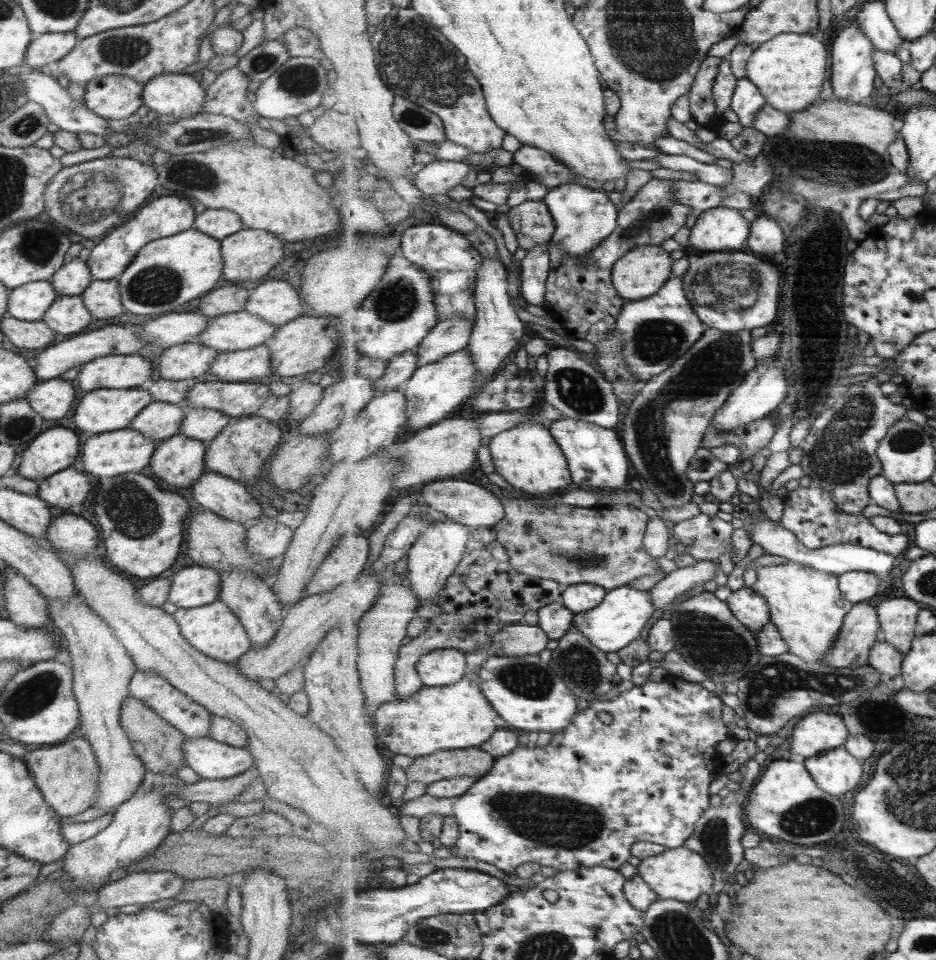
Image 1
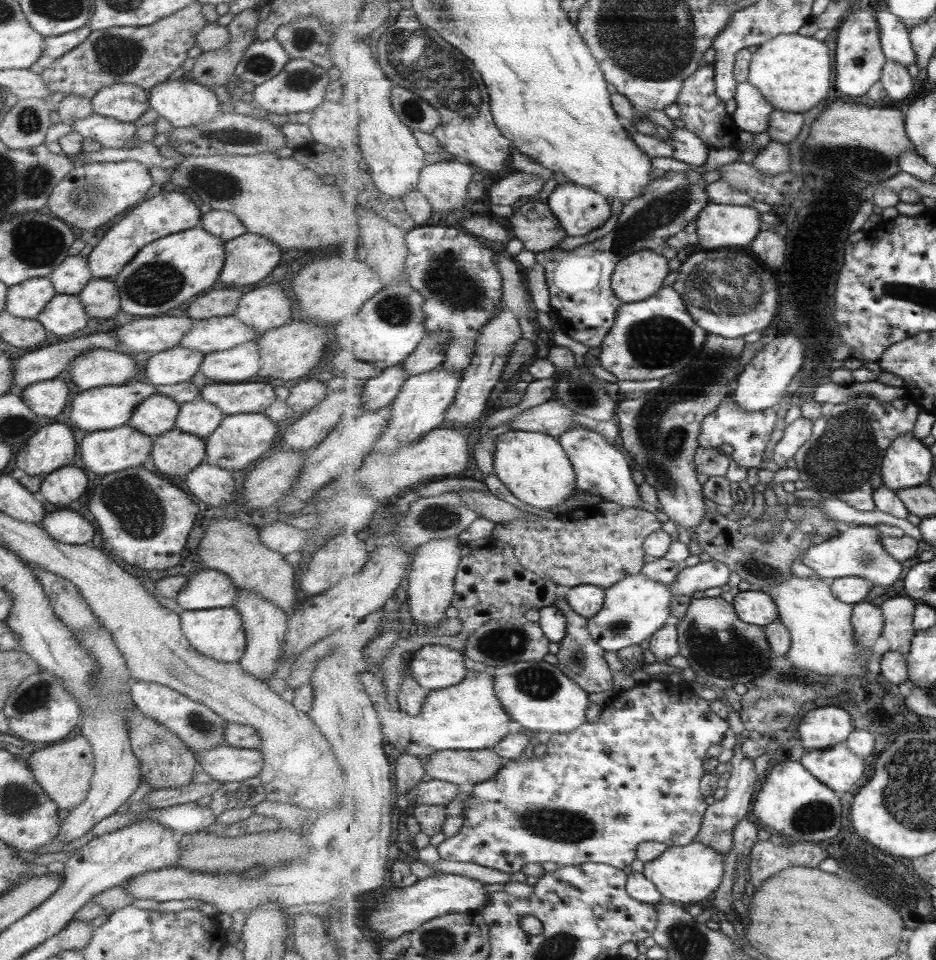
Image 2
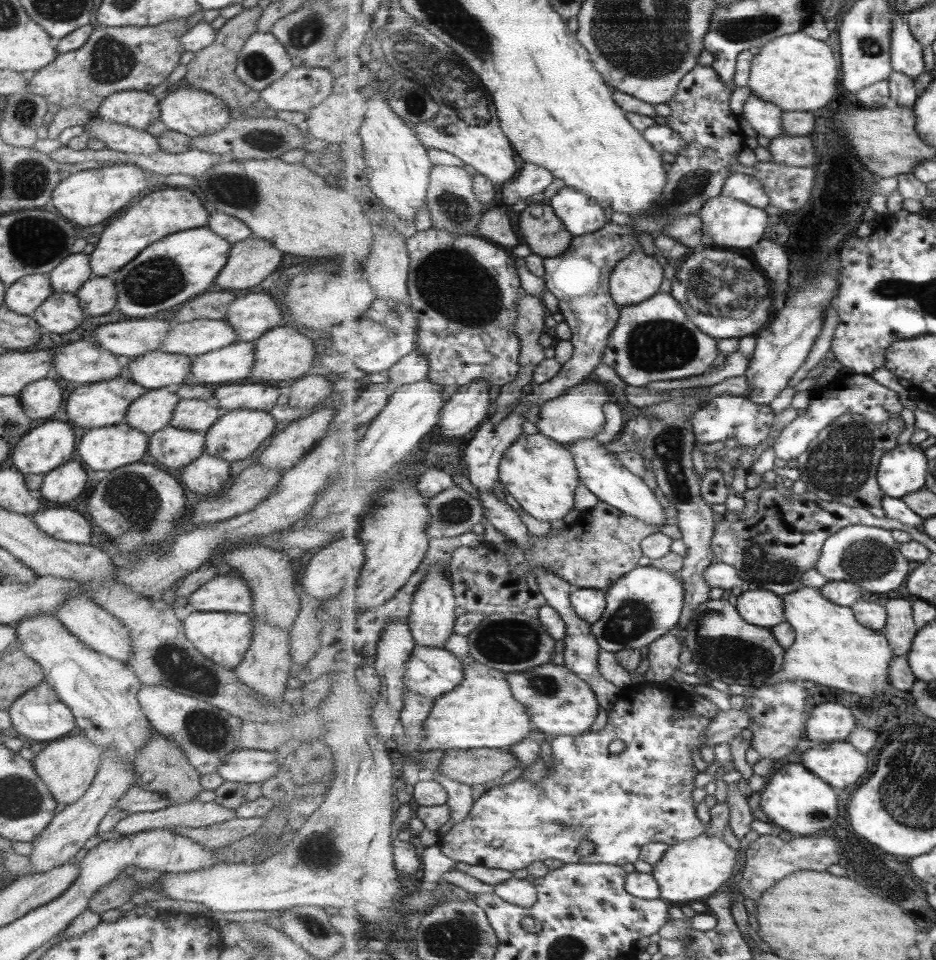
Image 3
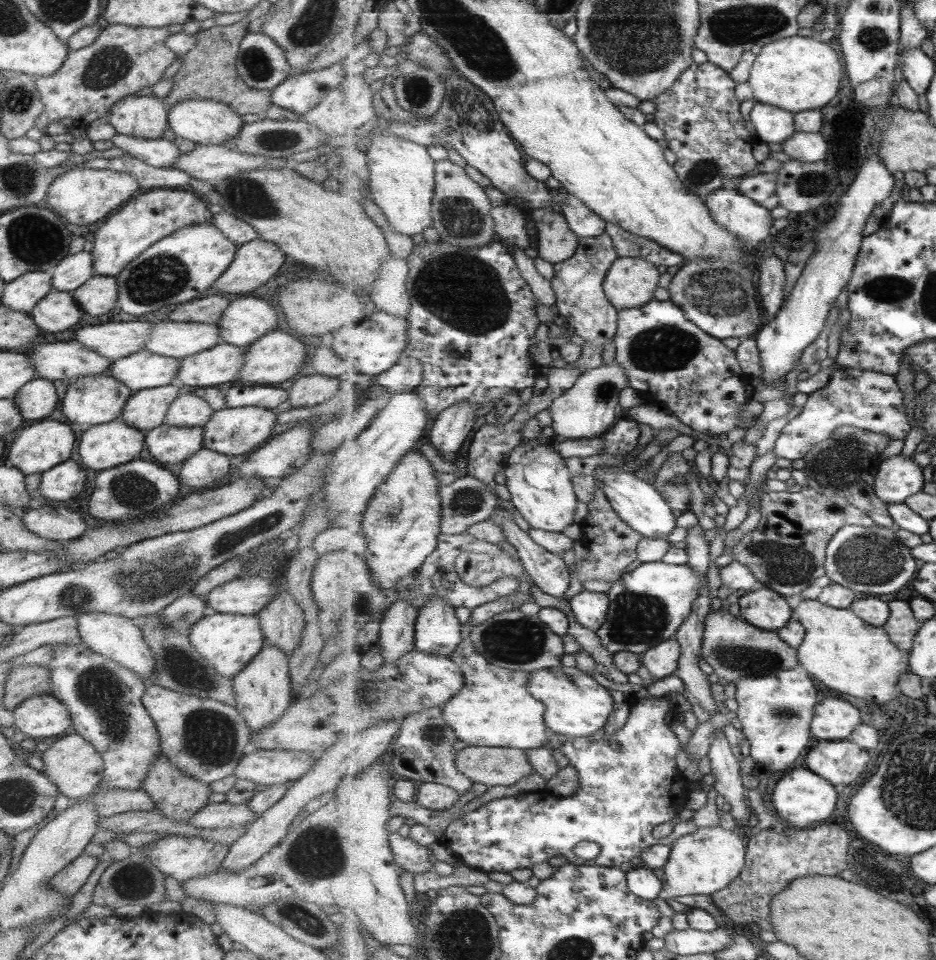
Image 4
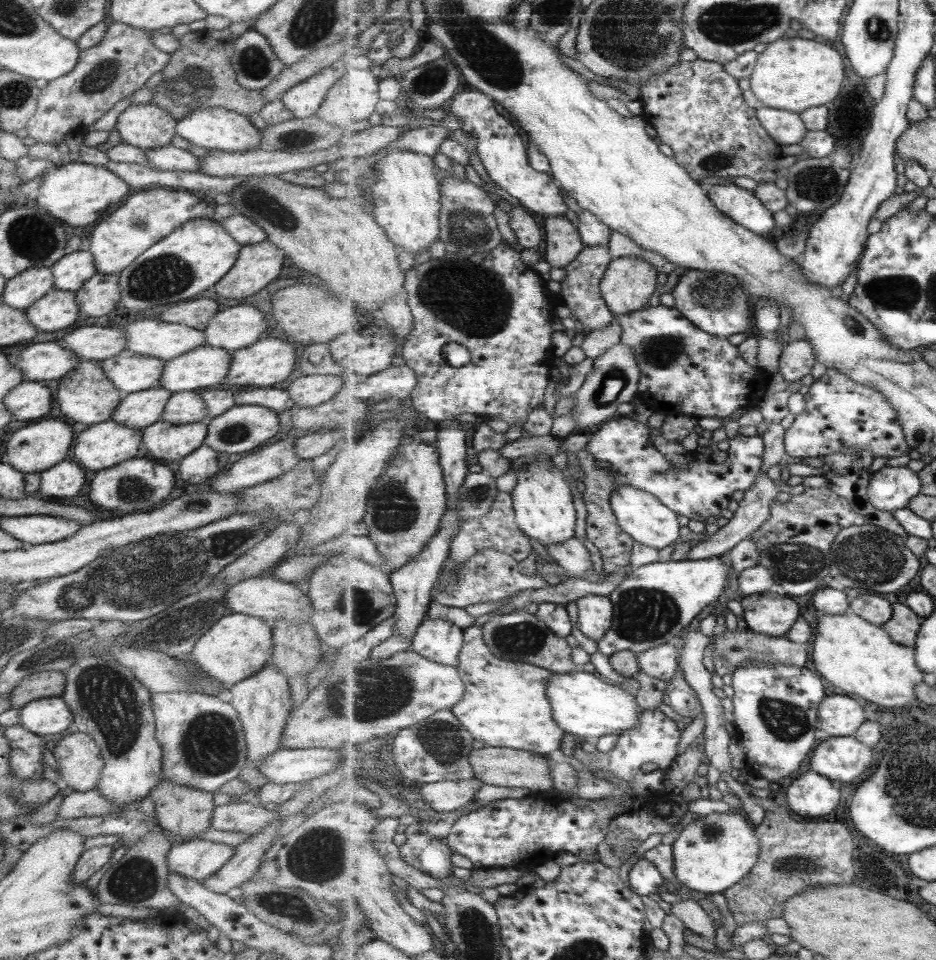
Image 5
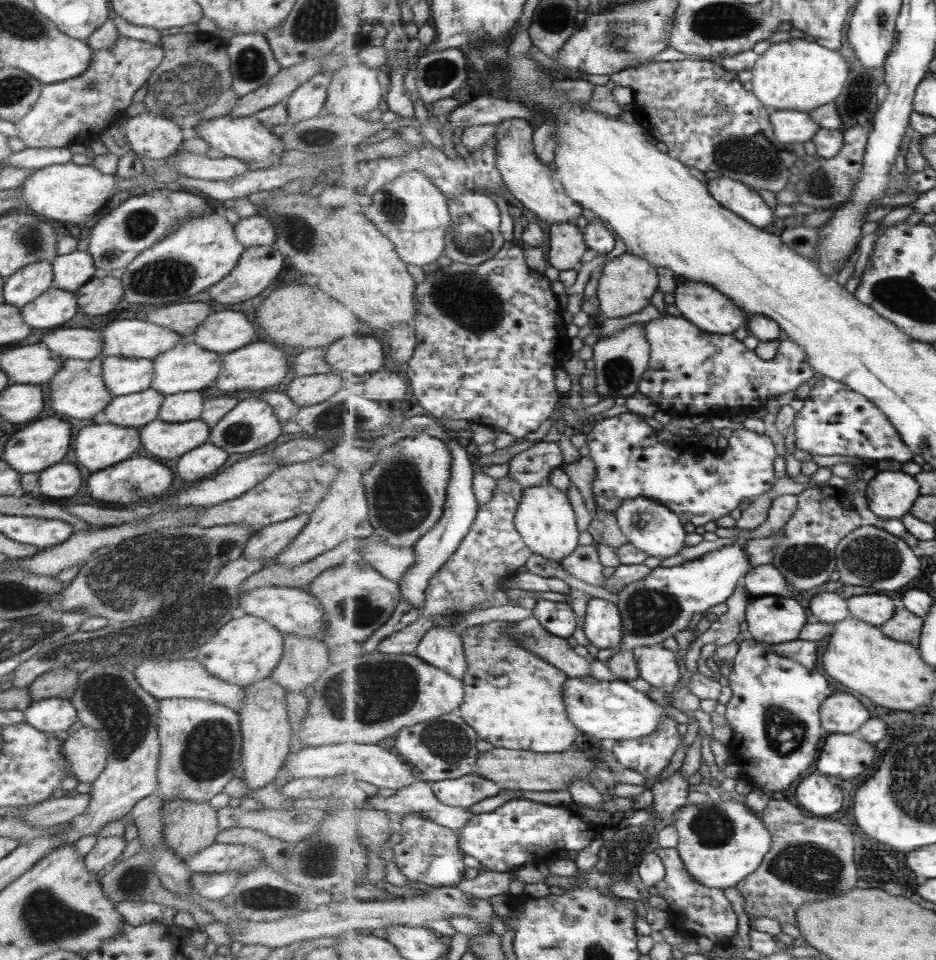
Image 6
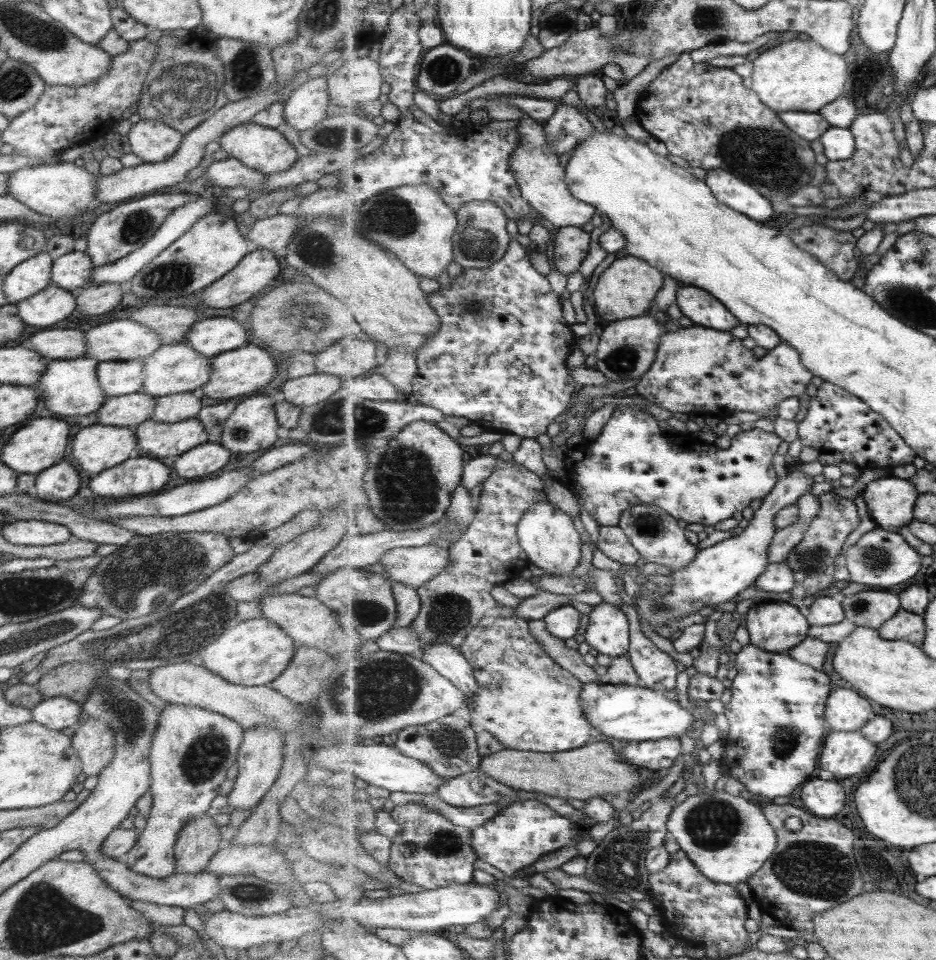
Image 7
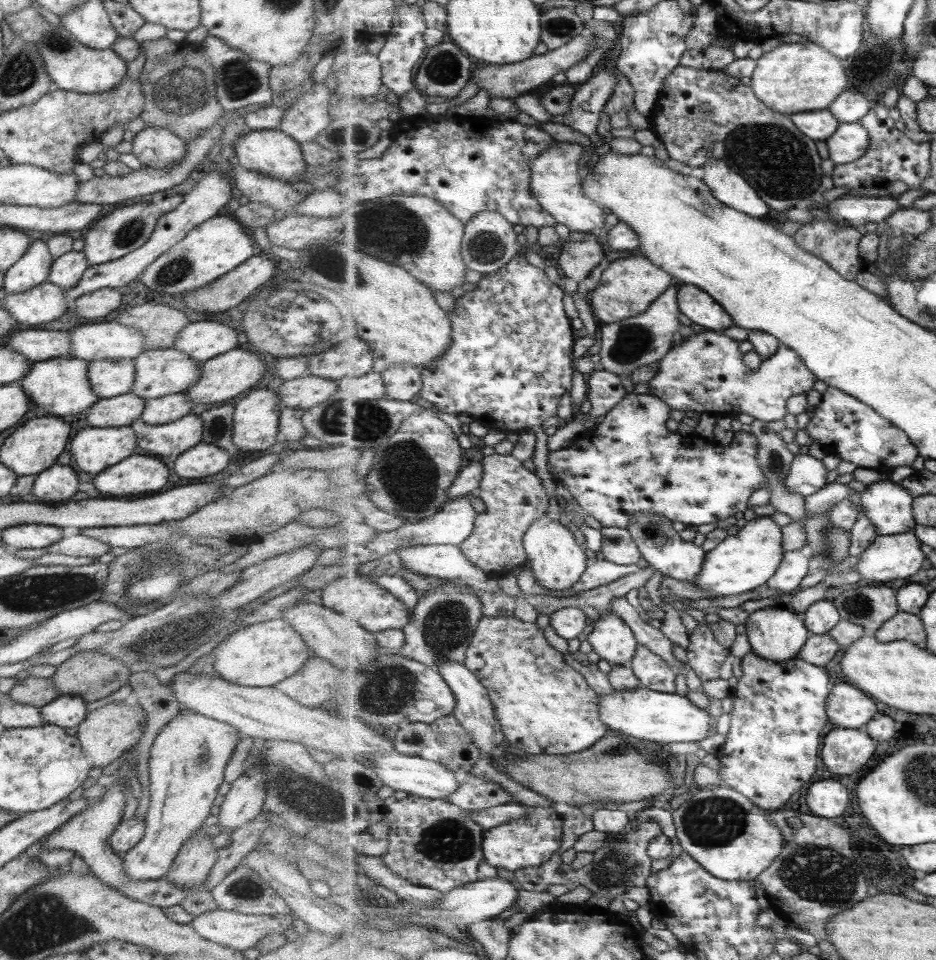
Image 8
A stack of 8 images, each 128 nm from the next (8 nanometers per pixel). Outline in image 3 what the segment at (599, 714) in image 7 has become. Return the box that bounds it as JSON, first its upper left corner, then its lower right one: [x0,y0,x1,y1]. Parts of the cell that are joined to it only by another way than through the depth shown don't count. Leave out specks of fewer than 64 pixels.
[505,662,600,736]

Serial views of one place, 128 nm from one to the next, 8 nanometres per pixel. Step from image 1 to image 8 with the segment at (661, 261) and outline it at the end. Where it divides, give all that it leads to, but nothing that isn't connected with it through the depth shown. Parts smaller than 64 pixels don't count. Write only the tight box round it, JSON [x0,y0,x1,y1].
[590,256,673,324]

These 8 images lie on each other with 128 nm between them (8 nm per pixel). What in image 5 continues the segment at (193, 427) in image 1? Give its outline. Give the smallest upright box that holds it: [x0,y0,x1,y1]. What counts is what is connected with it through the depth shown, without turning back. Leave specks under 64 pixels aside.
[161,391,207,424]

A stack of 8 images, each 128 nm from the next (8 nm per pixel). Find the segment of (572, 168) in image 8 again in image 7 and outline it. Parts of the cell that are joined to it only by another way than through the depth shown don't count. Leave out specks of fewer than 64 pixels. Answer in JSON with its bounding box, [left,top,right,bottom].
[512,116,598,230]

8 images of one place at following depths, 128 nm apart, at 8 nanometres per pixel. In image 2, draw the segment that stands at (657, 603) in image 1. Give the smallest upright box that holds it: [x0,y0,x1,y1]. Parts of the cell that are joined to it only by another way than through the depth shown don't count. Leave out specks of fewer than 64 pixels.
[669,559,731,596]

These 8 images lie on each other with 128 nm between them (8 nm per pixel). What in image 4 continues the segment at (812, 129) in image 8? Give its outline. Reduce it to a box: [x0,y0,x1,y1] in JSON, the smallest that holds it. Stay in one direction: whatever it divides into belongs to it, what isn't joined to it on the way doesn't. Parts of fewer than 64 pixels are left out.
[750,101,798,143]

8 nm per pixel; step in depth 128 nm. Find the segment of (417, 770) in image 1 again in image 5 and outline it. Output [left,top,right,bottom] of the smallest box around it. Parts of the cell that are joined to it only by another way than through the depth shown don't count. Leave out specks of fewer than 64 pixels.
[470,745,554,794]

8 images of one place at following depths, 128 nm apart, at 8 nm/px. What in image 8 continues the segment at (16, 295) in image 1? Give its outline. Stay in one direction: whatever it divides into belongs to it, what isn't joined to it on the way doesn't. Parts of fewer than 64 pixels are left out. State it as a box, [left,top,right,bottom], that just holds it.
[3,240,53,294]

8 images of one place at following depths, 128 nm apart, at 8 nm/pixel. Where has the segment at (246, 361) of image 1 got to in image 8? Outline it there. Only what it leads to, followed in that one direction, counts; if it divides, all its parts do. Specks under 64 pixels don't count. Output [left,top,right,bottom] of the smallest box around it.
[130,349,202,399]

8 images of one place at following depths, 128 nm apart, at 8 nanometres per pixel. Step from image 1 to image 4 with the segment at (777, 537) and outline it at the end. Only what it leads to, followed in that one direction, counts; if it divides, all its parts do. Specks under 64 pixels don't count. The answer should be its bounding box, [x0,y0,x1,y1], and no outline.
[826,525,919,594]

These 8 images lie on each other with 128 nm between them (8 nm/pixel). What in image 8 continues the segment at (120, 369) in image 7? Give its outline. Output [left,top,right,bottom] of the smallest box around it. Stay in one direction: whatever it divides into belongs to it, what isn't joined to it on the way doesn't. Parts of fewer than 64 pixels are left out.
[87,359,135,399]

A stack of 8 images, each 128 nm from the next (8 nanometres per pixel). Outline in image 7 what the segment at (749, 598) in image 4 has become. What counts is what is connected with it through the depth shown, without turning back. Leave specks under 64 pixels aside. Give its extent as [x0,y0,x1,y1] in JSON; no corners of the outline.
[746,596,811,654]

